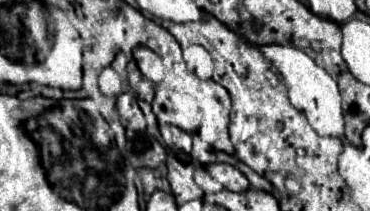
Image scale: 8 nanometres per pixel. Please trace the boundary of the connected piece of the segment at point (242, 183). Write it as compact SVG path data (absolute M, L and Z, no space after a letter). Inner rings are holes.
M213 163L213 165L207 165L205 171L217 181L221 183L225 189L229 191L235 191L235 193L241 193L241 191L247 191L249 189L249 181L241 175L241 171L237 171L235 167L227 165L227 163Z

